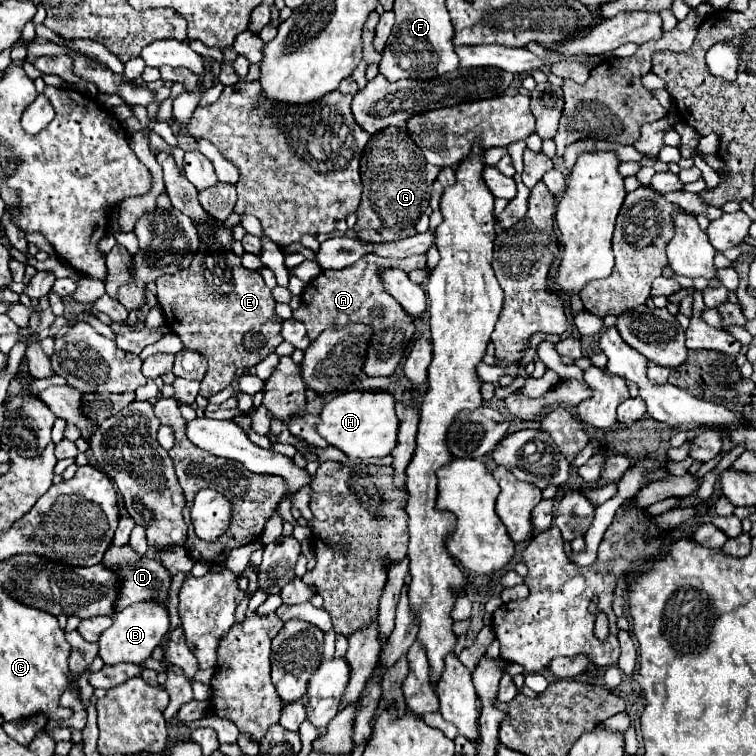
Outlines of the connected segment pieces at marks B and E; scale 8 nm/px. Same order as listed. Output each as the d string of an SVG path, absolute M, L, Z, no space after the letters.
M141 601L129 605L113 615L113 625L101 635L99 657L105 661L105 665L141 663L147 657L151 657L151 651L161 643L167 629L169 629L167 605L159 605L157 601Z
M213 217L209 223L201 223L201 221L193 221L193 223L199 229L199 235L203 237L203 245L199 245L199 253L195 255L195 261L191 261L187 269L179 269L175 273L159 277L155 283L157 283L157 299L169 329L183 341L185 349L199 351L209 359L207 375L201 381L203 387L201 395L209 399L211 395L229 387L239 369L257 365L277 349L277 345L283 341L281 337L283 319L275 315L275 299L271 297L271 289L265 285L263 277L255 271L245 269L241 265L241 259L231 251L233 229L225 227L223 221L217 221Z

